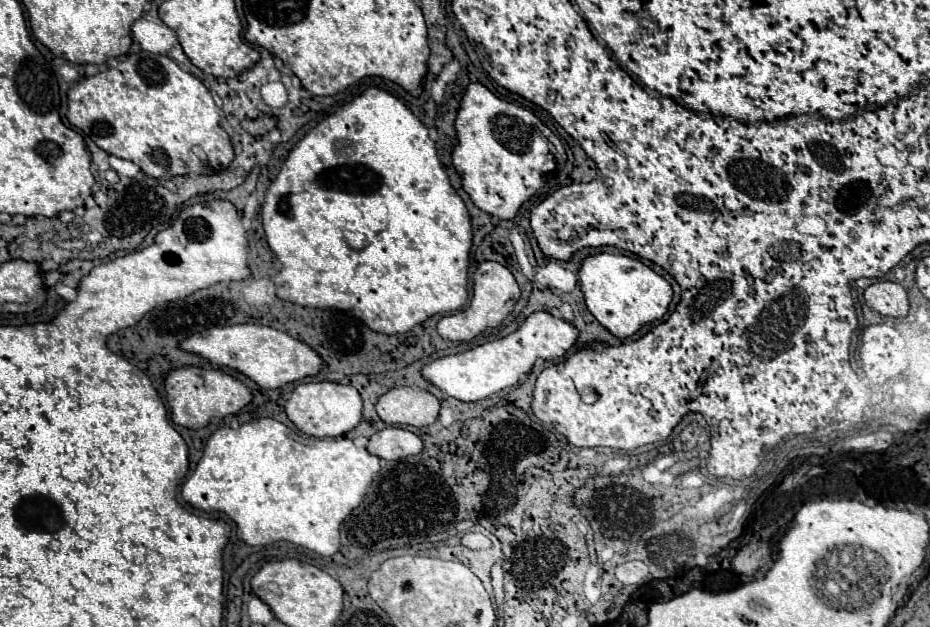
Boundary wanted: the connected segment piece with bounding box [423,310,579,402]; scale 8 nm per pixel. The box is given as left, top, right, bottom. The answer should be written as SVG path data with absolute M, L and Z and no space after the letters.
M533 312L509 336L485 342L455 356L443 356L423 368L423 376L449 396L463 402L477 402L507 386L515 386L519 376L529 372L535 360L555 360L565 356L577 344L579 332L573 324L551 316L549 312Z

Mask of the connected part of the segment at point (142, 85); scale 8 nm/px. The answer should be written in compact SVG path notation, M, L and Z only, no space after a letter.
M131 54L131 58L119 62L117 66L73 84L69 88L67 120L71 126L83 130L107 154L135 162L147 176L153 178L183 176L189 172L213 174L229 168L235 158L235 150L229 134L221 126L219 108L213 102L211 92L199 78L181 70L177 62L163 54Z

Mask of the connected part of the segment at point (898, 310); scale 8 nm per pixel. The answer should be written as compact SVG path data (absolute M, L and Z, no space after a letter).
M887 280L875 282L865 288L863 298L867 306L879 312L881 316L891 316L891 318L907 316L907 310L909 310L907 292L897 282L887 282Z

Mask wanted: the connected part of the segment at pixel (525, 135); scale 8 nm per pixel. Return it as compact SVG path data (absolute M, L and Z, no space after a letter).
M471 82L465 88L455 118L455 130L457 130L457 144L453 148L451 162L461 176L463 190L471 196L477 208L501 220L511 220L521 208L521 204L545 184L547 174L567 160L561 140L531 110L497 98L481 82Z

